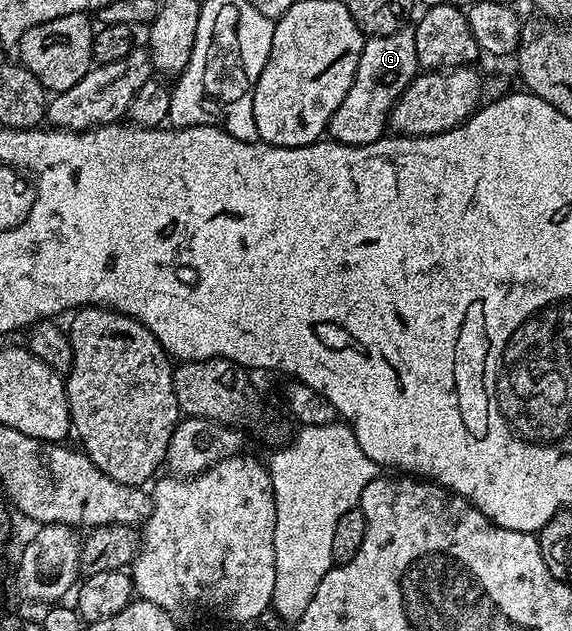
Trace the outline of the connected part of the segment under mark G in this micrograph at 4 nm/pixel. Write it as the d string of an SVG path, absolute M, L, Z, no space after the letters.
M401 27L396 33L369 36L362 44L360 65L352 81L352 89L340 101L336 113L332 113L328 135L335 143L368 145L387 134L390 121L390 110L396 101L408 89L408 85L420 74L416 57L416 37L414 27Z

